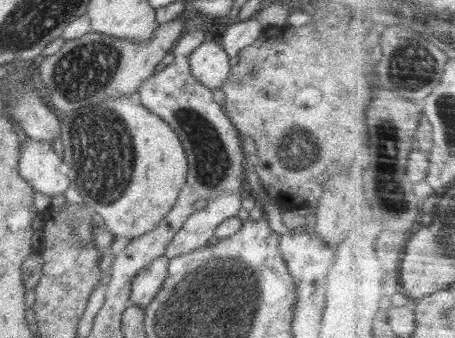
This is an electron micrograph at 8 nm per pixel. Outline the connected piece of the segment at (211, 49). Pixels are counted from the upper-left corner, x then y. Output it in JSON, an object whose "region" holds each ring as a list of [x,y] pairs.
{"region":[[[203,41],[188,59],[192,75],[210,90],[220,88],[232,69],[228,54],[215,41]]]}

